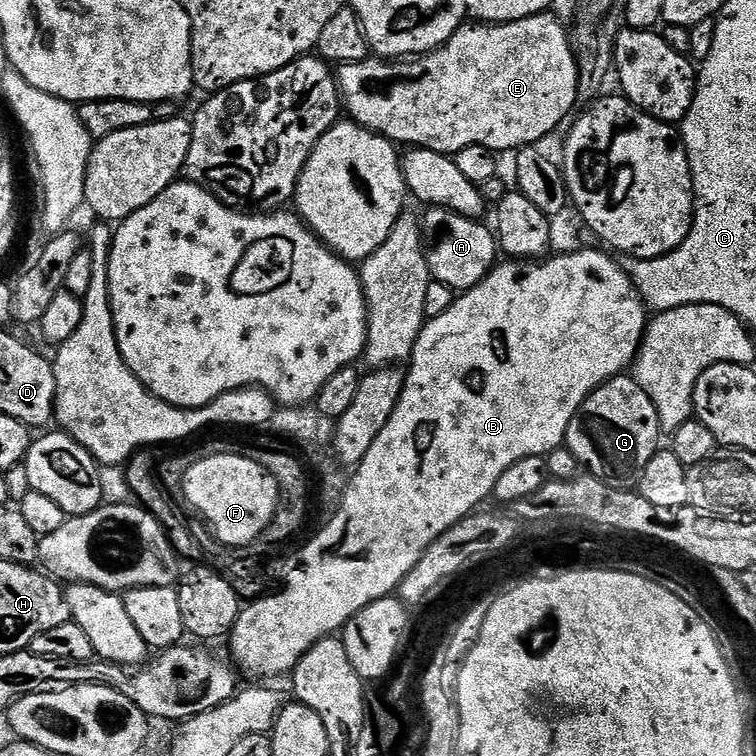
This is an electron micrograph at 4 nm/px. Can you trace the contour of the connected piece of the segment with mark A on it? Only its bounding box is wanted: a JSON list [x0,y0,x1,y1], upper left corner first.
[423,207,498,293]

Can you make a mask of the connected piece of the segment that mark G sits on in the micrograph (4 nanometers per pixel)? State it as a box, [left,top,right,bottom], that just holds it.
[566,374,661,488]

